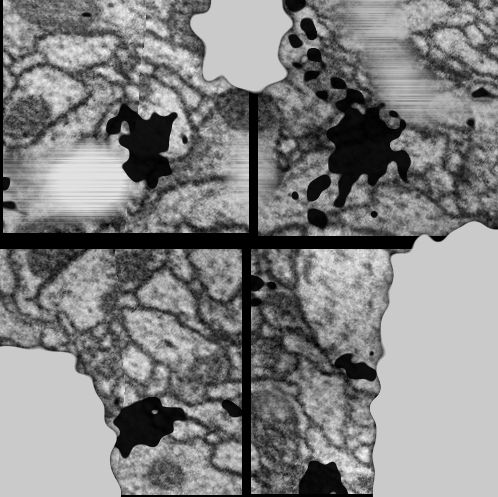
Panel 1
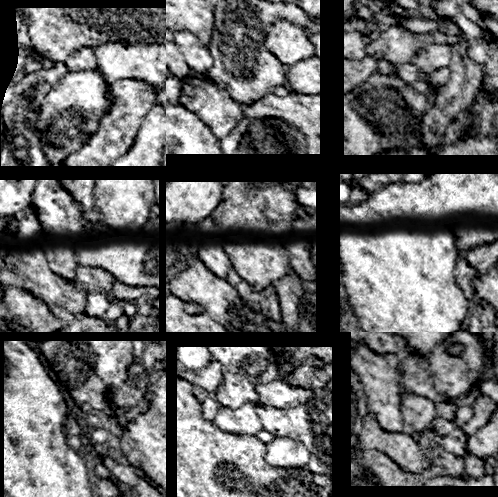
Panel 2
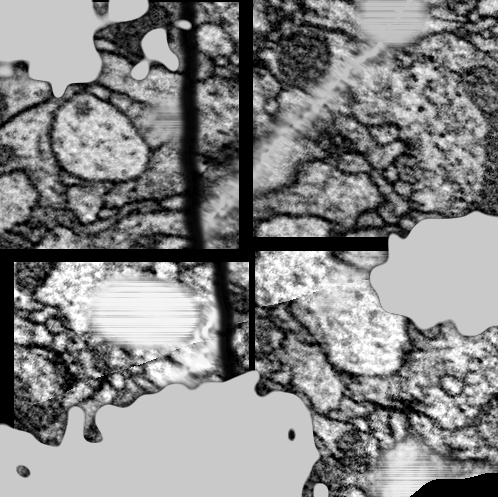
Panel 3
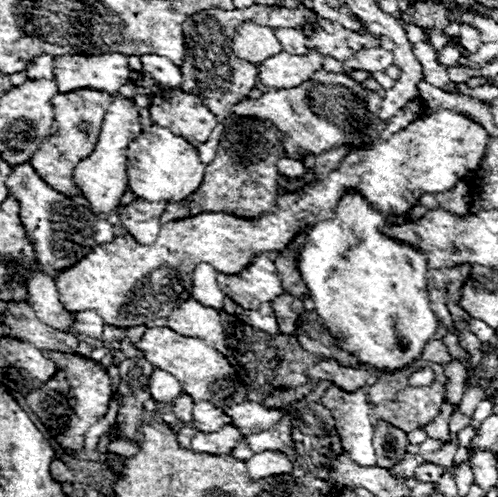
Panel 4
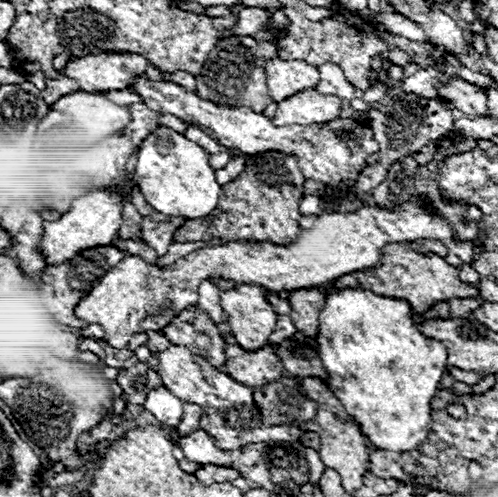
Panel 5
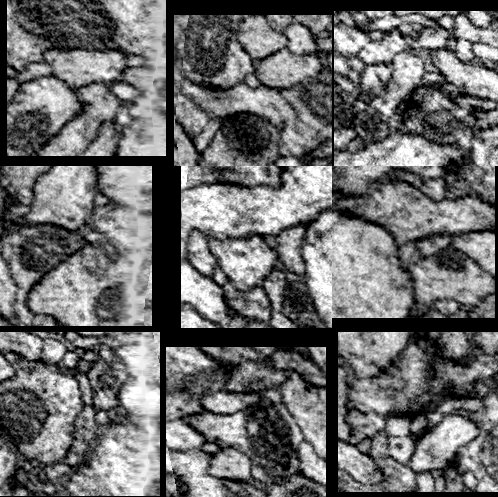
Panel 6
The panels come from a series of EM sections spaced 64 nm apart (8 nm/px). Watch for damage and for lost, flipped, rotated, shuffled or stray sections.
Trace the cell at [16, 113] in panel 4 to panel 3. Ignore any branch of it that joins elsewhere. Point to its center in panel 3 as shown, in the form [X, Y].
[0, 94]

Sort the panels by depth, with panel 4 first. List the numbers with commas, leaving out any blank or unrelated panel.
4, 2, 6, 1, 5, 3

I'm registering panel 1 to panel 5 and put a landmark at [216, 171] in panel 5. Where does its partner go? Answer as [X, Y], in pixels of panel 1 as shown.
[189, 112]

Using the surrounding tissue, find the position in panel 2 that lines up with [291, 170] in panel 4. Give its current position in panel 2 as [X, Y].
[308, 198]

